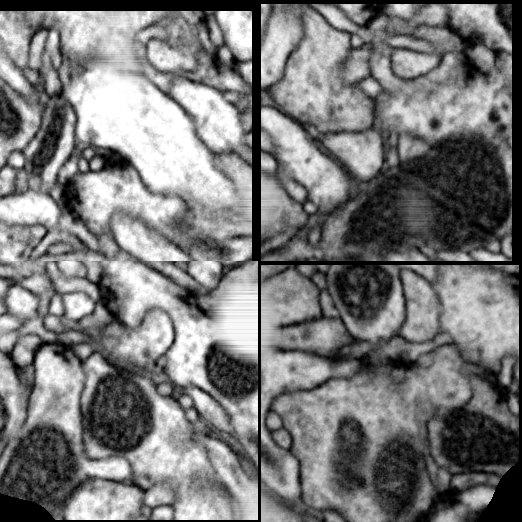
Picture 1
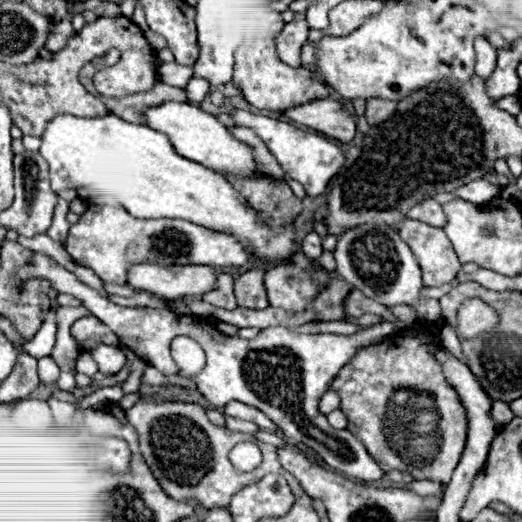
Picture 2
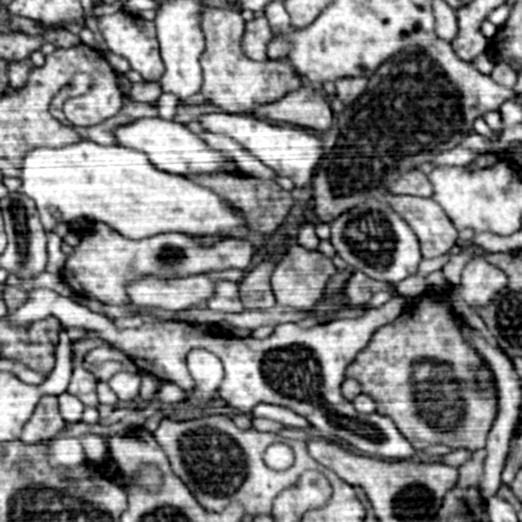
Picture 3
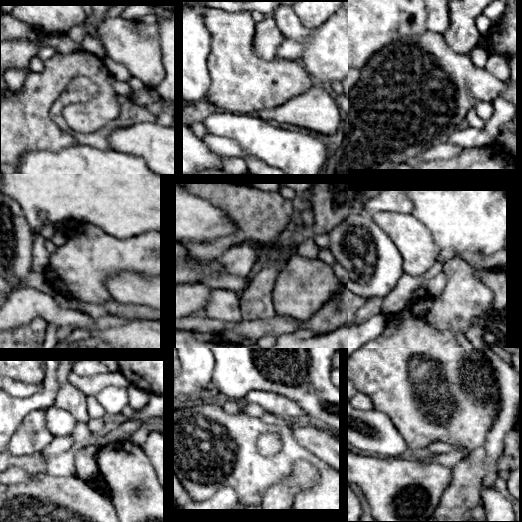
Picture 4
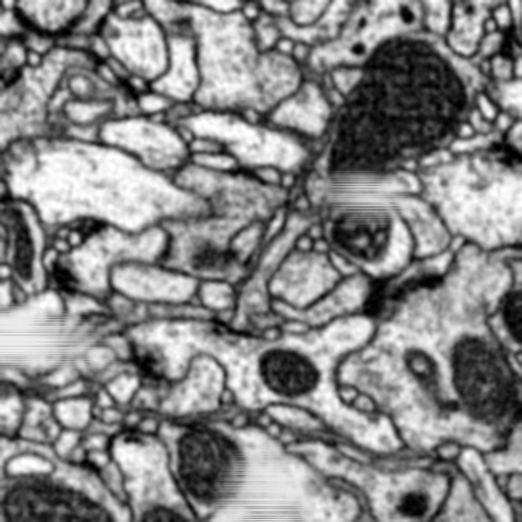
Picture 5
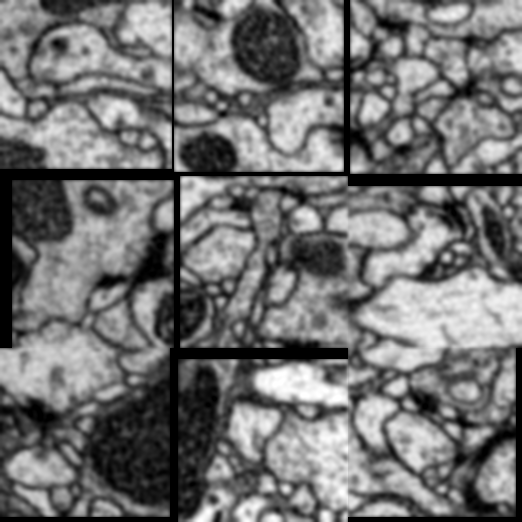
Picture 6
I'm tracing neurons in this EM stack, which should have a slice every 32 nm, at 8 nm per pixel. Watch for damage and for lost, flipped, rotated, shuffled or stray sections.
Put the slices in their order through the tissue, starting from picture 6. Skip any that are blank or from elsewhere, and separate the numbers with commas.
6, 5, 1, 4, 3, 2

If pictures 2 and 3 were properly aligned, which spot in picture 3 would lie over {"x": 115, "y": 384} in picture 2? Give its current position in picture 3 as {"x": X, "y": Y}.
{"x": 138, "y": 407}

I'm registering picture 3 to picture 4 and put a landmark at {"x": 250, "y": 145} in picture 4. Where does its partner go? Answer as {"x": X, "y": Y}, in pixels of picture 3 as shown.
{"x": 242, "y": 143}

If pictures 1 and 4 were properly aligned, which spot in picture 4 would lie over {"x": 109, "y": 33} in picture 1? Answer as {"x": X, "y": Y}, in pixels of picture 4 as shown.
{"x": 25, "y": 122}

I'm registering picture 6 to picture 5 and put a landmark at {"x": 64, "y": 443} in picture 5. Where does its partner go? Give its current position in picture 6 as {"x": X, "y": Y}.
{"x": 418, "y": 43}

